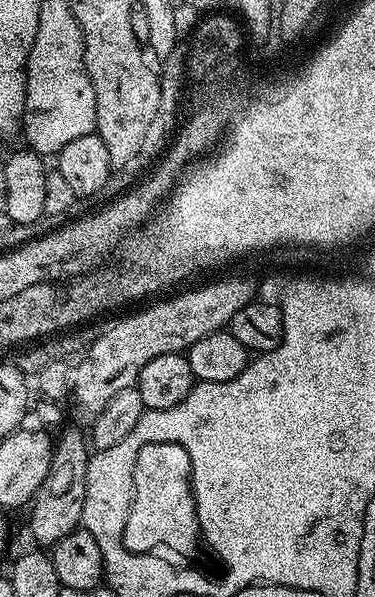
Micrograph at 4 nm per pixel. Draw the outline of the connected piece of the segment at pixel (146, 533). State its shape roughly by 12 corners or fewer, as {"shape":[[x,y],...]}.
{"shape":[[150,442],[133,466],[123,543],[194,557],[191,459]]}

